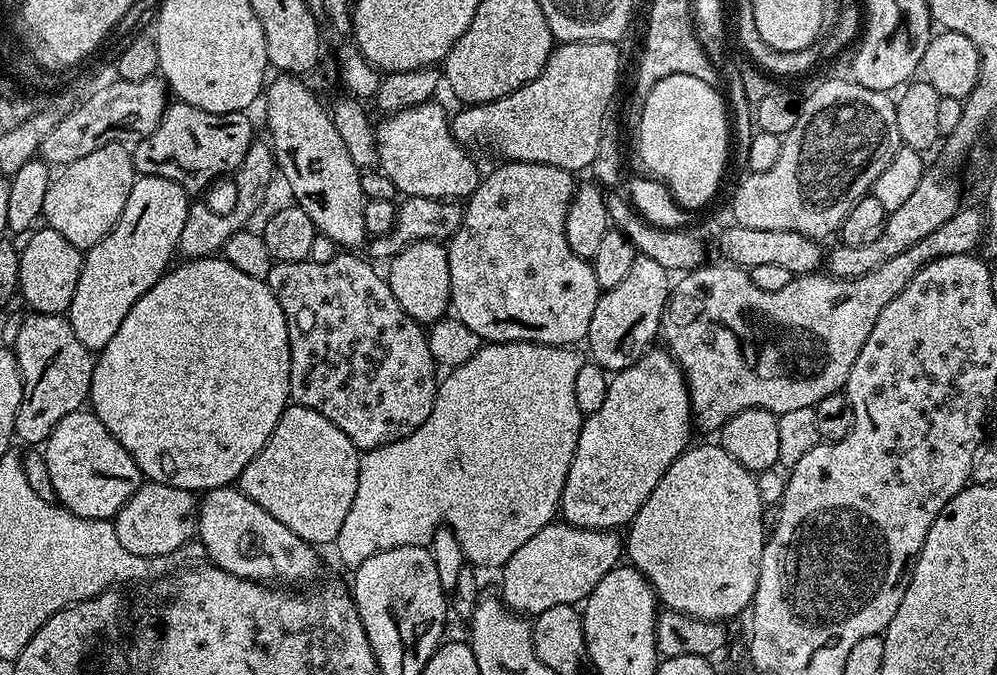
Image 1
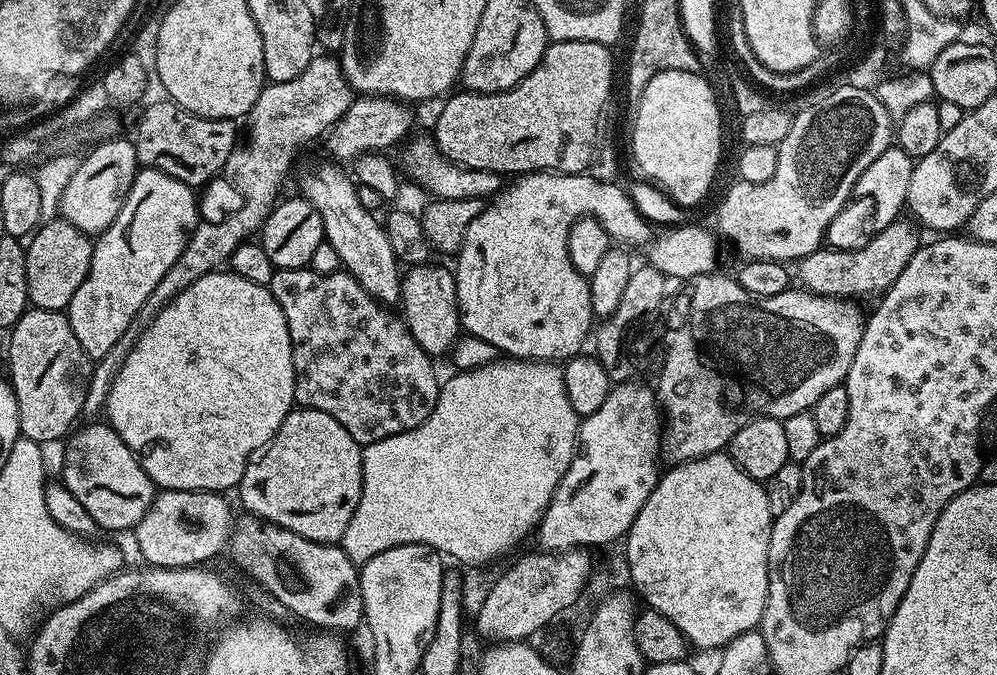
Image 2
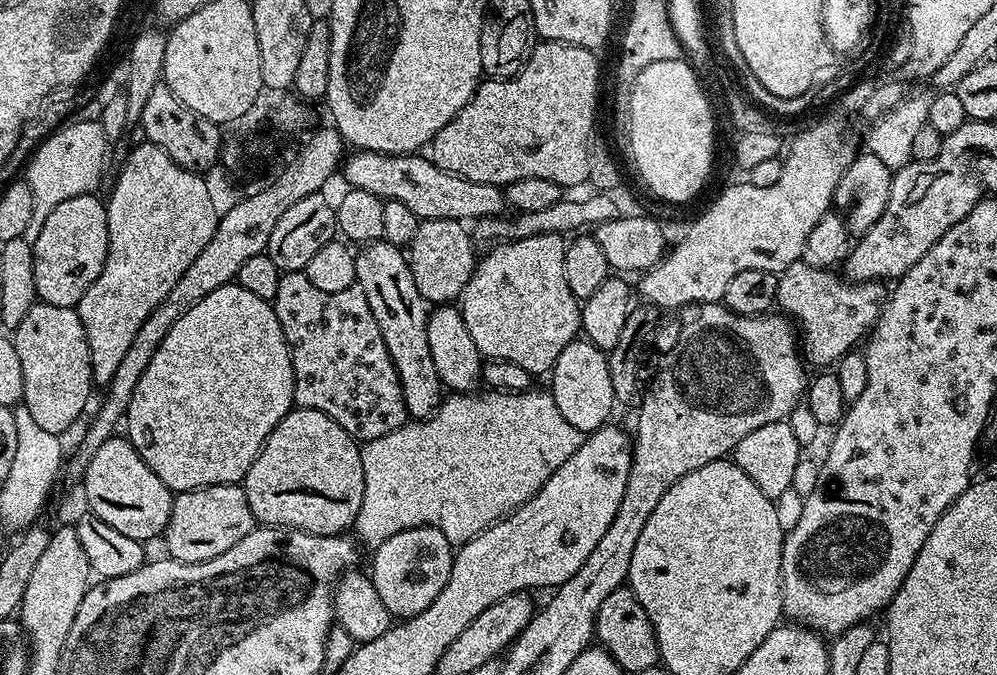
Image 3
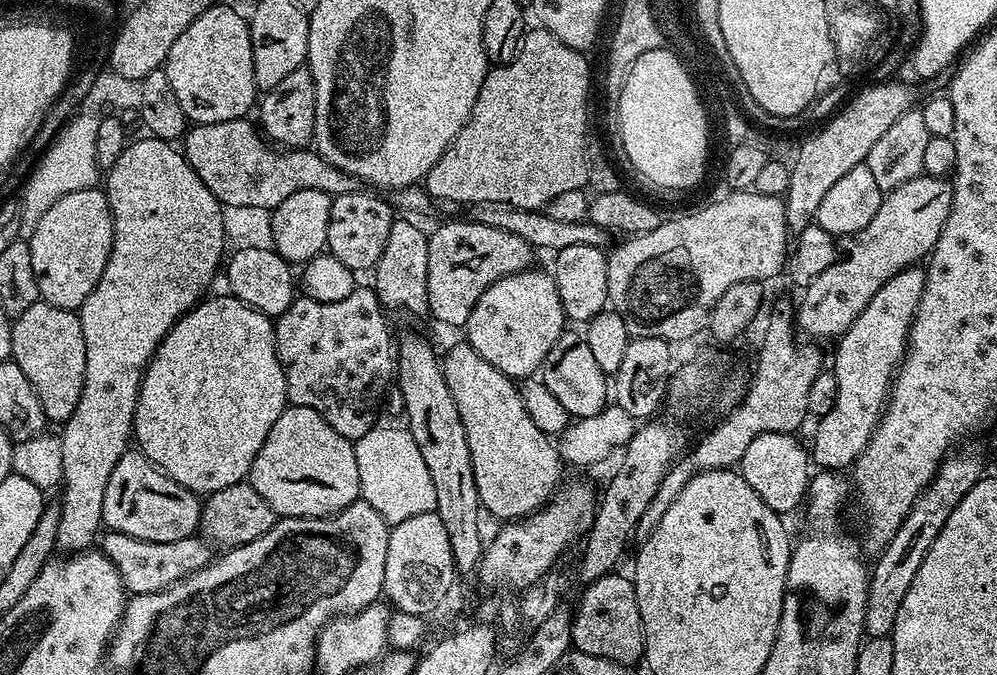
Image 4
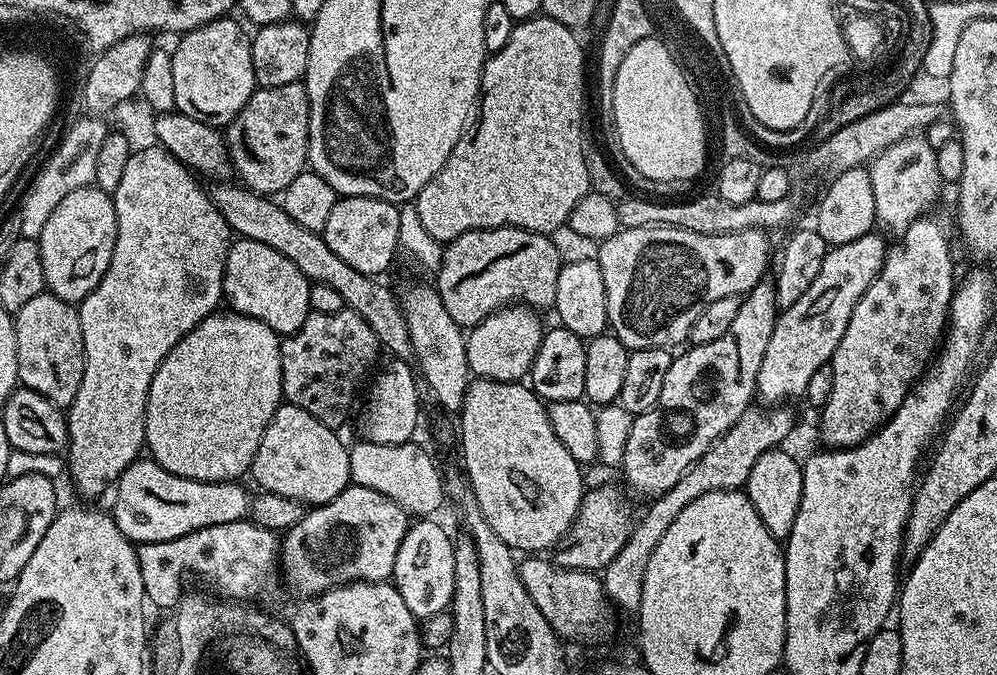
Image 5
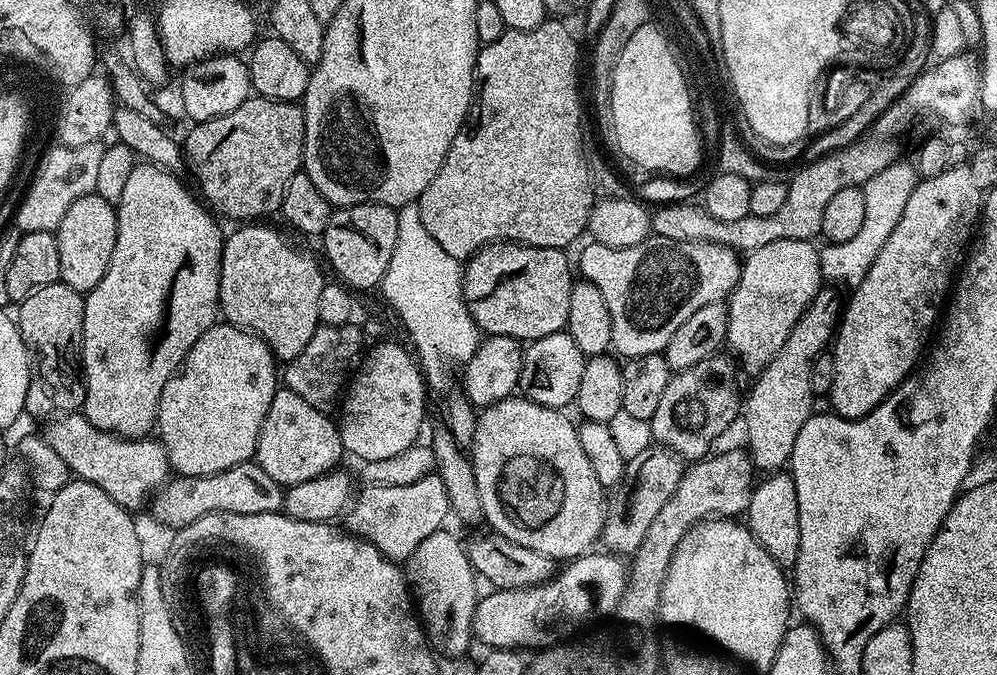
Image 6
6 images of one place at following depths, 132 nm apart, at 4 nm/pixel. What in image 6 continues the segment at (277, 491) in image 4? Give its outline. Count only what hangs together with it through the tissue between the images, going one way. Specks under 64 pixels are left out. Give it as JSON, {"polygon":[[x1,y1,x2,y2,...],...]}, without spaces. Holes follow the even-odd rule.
{"polygon":[[287,386,277,387,256,443,255,463,282,486,310,482,310,478,333,471,339,465,336,463,342,457,342,449,340,429,330,417,328,412,320,412,310,402,298,398]]}

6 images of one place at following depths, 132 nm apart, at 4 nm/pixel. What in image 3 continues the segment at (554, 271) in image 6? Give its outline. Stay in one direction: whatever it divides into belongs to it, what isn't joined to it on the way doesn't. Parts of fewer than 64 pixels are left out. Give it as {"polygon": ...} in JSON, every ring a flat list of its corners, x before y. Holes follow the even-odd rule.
{"polygon":[[422,220,414,238,406,245,408,265,414,274,414,286,418,286,418,294,422,294,429,305,451,305,470,282,478,255,464,228,467,227,459,220]]}

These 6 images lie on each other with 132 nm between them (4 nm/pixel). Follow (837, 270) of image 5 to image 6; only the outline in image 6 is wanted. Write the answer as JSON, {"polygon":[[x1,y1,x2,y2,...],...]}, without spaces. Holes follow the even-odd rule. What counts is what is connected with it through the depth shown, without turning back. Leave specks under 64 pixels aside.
{"polygon":[[821,287,794,330,790,330,790,338,786,338,782,350,778,350,760,375,751,381,752,389,743,397,742,424,744,420,749,444,746,451,752,458,753,469,760,471,761,468,761,473,779,472,791,461,798,430,802,430,814,414,814,393,810,386,812,361,829,347,838,327,842,308,839,303,836,305,836,292,835,287]]}

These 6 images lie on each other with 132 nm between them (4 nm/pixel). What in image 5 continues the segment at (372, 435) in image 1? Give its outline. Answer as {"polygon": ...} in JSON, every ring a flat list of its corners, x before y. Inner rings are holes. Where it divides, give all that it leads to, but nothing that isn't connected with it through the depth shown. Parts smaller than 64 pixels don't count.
{"polygon":[[311,311,300,329,280,342,283,399,306,410,306,414,318,418,326,427,340,430,352,412,356,391,379,352,382,352,382,345,374,330,370,330,366,318,357,312,322,314]]}

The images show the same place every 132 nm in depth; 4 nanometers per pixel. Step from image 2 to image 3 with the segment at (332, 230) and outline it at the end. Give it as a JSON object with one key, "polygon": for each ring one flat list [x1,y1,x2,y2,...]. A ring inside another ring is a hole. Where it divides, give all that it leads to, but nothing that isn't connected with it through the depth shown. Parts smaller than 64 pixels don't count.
{"polygon":[[381,238,363,245,356,252,356,284,366,294,366,302,370,306,370,314,374,314,374,322,378,322,378,330,382,330,382,342,386,342,386,350,390,350,390,358,398,370,398,382,402,386,402,398,409,417,427,418,440,407,442,385,438,378,438,370,434,370,434,357,430,354,430,342,426,342,426,326,430,305,418,294,418,286,414,286,414,274,408,265,408,257,395,244,389,244]]}

